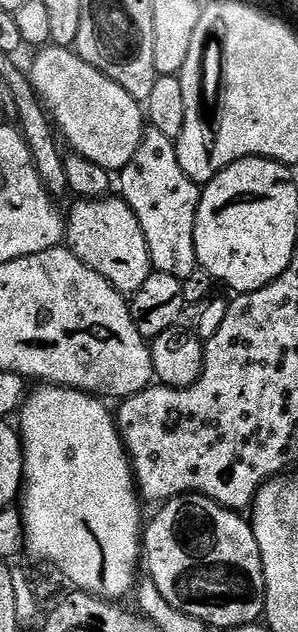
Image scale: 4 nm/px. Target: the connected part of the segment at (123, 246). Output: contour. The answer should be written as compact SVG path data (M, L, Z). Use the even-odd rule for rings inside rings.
M80 199L75 203L72 214L66 217L66 241L78 259L82 259L91 269L97 269L101 275L107 277L119 293L135 295L140 290L142 273L139 269L149 268L148 238L144 235L144 229L140 226L139 219L129 215L130 210L123 200L117 199Z

